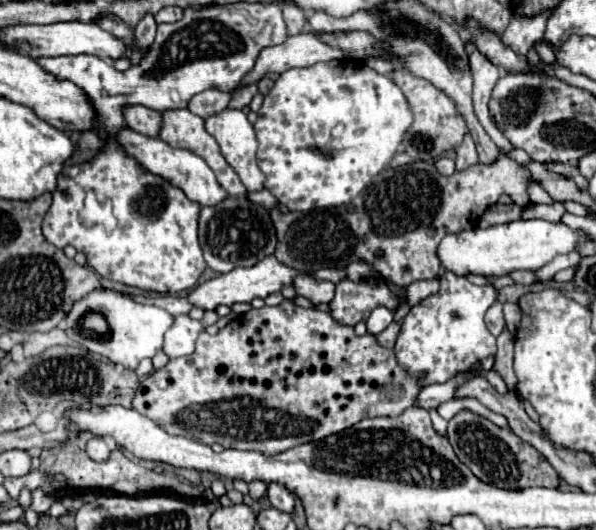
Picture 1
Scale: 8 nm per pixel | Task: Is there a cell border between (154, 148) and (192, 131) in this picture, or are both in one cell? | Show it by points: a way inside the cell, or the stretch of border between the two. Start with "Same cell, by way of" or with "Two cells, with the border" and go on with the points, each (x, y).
Two cells, with the border (158, 137), (173, 148), (189, 150), (189, 152), (197, 154), (199, 158), (203, 158), (207, 166), (215, 173), (217, 182), (227, 192), (228, 197)

